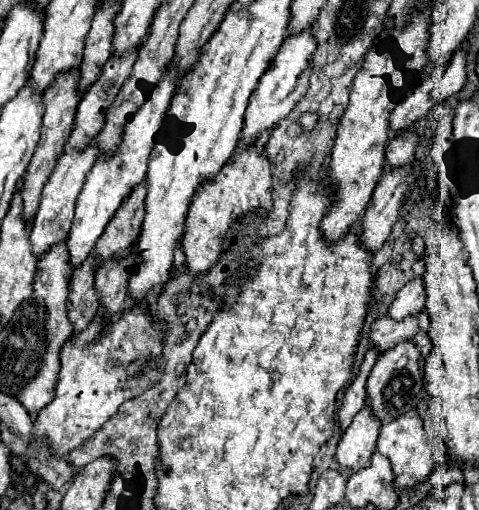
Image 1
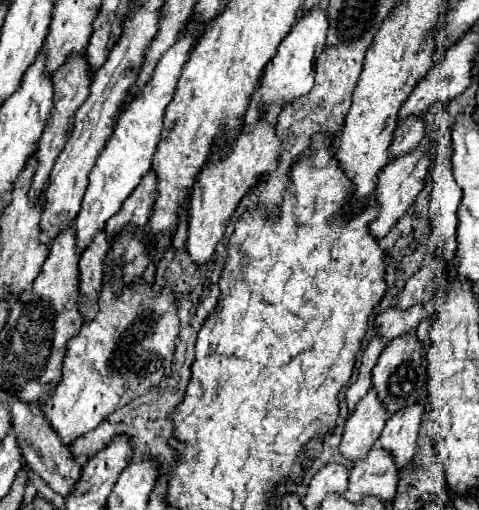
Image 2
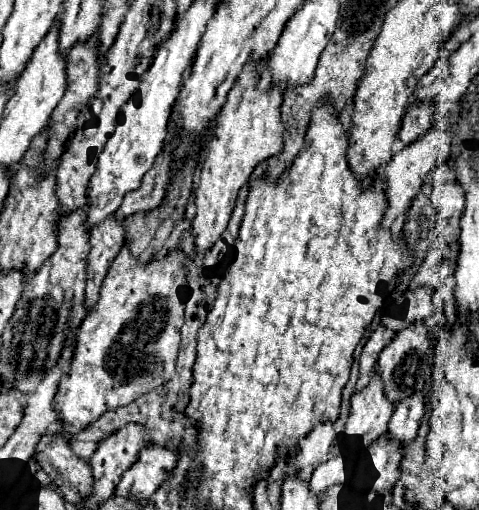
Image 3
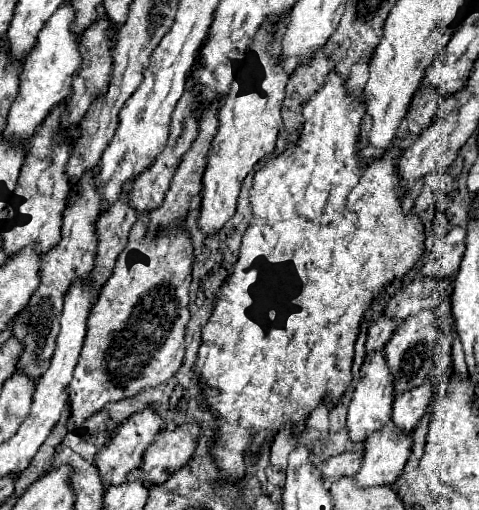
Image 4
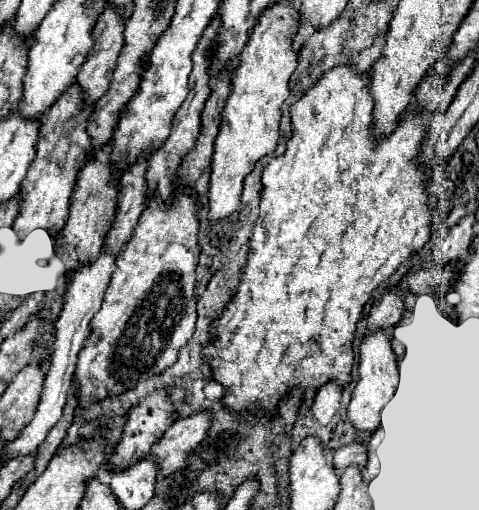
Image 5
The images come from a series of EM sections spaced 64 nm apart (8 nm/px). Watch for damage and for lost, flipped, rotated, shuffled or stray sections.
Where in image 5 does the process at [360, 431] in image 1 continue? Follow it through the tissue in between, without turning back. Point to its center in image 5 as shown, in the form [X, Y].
[379, 380]

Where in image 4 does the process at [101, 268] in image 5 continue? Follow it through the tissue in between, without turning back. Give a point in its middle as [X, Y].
[12, 457]

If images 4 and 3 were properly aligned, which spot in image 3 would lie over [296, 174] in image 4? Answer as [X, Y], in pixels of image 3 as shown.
[296, 174]

